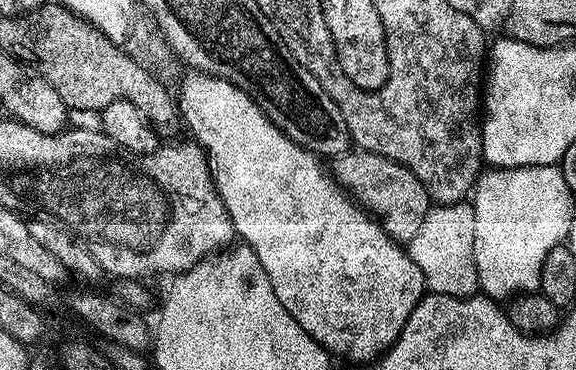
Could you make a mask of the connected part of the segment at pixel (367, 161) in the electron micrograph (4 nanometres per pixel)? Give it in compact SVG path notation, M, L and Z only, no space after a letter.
M348 151L334 158L330 165L334 180L350 194L360 209L379 222L394 241L408 243L417 235L426 213L433 206L431 197L417 175L395 161L366 151Z

